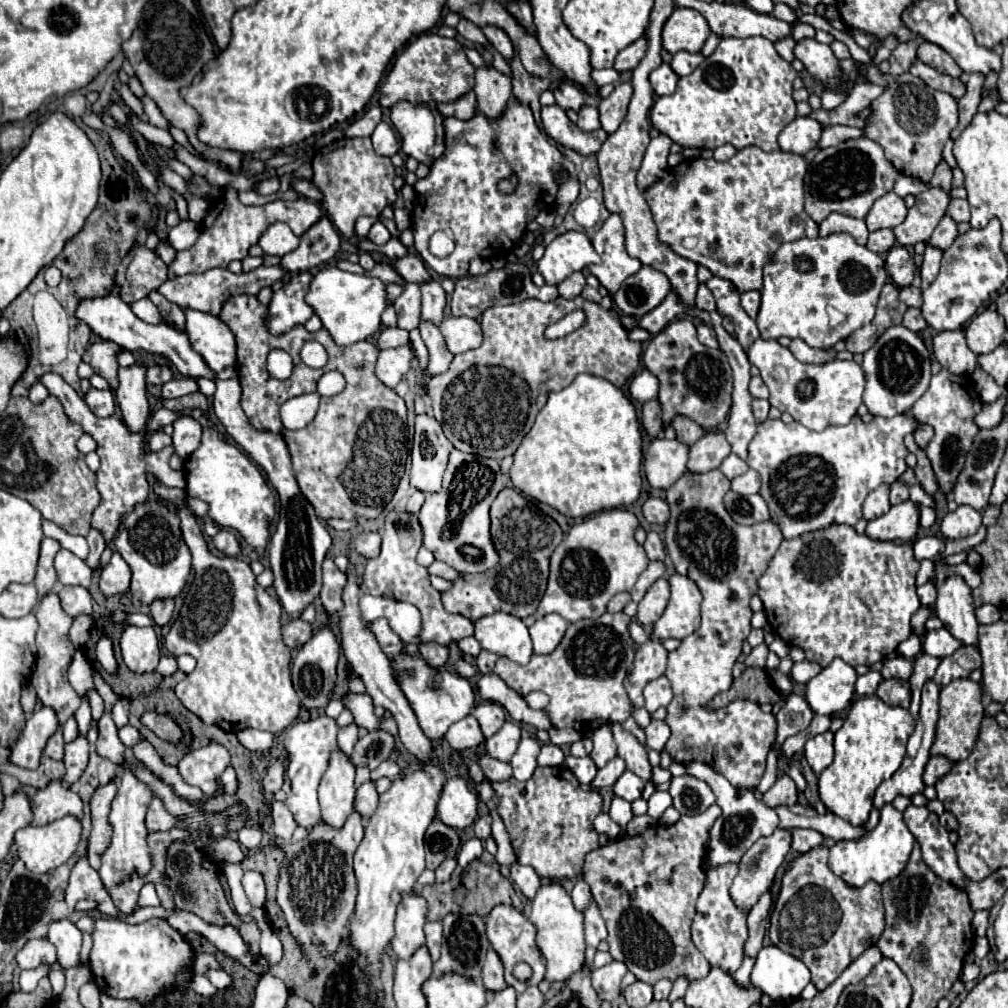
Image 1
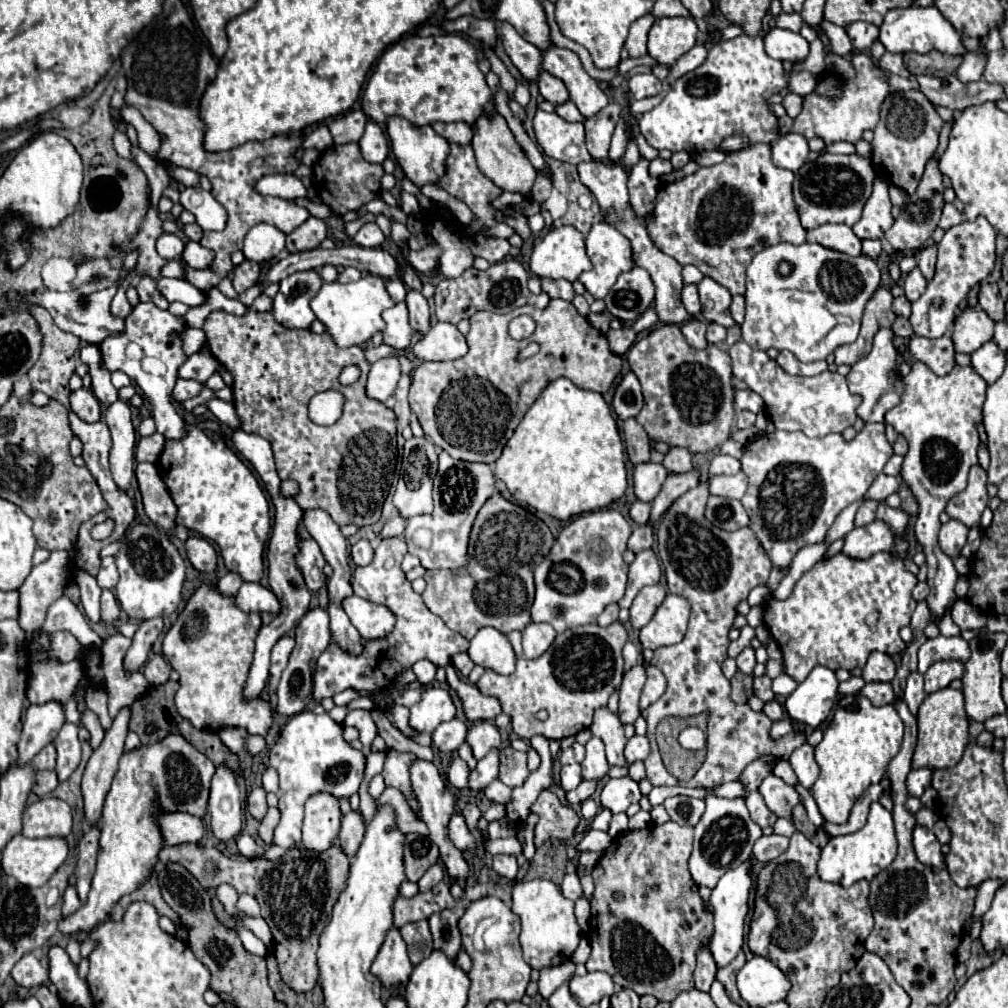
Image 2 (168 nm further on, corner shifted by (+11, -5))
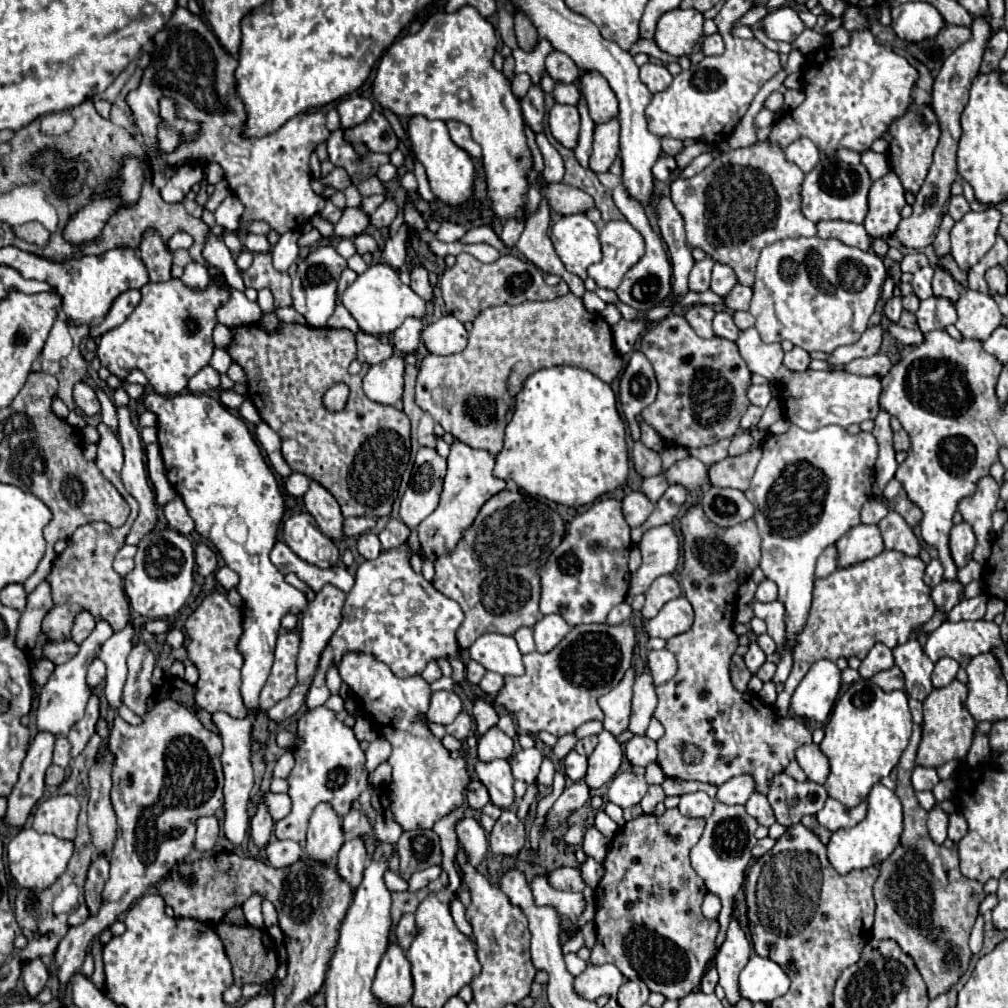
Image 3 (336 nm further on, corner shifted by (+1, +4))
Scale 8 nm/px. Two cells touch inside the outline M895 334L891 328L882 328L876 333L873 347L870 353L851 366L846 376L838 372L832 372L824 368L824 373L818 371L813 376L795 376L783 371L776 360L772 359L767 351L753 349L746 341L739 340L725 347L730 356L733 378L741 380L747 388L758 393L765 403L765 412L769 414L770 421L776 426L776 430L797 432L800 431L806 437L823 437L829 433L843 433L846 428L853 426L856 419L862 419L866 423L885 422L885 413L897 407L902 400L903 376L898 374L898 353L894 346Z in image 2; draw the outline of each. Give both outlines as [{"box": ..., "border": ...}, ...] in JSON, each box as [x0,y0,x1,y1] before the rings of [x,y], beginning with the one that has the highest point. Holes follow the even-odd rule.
[{"box":[846,328,903,423],"border":[[[882,328],[876,333],[873,340],[873,347],[870,353],[863,359],[851,366],[850,372],[846,374],[849,391],[860,397],[856,414],[857,418],[866,423],[885,422],[885,413],[897,407],[902,400],[903,376],[898,374],[898,353],[894,346],[895,334],[891,328]]]},{"box":[725,340,860,437],"border":[[[739,340],[725,347],[730,356],[733,378],[741,380],[747,388],[758,393],[765,403],[765,412],[769,414],[770,421],[776,426],[776,430],[797,432],[800,431],[806,437],[823,437],[829,433],[843,433],[846,428],[853,426],[857,419],[856,410],[860,404],[860,397],[849,391],[847,379],[838,372],[832,372],[824,368],[824,373],[818,371],[813,376],[795,376],[783,371],[776,360],[772,359],[767,351],[753,349],[746,341]]]}]

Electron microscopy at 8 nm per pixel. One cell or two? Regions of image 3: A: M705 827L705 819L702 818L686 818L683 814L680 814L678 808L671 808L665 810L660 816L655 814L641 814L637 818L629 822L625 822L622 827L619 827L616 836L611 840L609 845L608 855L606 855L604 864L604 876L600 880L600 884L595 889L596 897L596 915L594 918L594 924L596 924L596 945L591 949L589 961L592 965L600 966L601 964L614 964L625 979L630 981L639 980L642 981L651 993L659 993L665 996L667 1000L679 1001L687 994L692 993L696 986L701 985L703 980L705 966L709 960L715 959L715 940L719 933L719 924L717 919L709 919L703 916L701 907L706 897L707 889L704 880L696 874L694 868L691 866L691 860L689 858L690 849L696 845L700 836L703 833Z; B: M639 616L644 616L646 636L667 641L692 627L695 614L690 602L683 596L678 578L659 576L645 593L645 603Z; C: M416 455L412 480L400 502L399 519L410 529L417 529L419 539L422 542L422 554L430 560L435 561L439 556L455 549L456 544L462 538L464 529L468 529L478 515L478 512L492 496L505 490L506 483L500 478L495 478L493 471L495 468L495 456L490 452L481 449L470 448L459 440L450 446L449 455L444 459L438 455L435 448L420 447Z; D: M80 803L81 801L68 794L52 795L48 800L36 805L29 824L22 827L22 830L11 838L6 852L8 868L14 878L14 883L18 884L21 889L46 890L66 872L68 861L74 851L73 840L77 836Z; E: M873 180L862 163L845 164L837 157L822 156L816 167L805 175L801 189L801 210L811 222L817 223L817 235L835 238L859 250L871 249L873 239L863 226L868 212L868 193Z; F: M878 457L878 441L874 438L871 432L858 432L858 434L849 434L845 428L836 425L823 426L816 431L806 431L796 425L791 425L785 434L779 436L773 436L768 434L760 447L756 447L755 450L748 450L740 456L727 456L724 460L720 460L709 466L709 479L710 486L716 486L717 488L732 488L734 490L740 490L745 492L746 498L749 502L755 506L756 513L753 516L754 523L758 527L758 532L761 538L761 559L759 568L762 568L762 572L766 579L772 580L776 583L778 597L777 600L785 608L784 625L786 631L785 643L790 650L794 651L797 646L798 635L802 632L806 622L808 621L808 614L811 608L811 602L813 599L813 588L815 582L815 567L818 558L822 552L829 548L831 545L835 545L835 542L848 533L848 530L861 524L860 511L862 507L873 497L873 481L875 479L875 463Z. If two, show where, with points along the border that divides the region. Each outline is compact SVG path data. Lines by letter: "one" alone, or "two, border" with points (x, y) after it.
A: one
B: two, border (682, 595), (674, 597), (656, 615), (644, 620)
C: two, border (446, 459), (446, 470), (437, 506), (417, 528)
D: two, border (29, 823), (40, 833), (52, 833), (57, 837), (72, 841)
E: two, border (816, 222), (827, 219), (843, 219), (862, 224)
F: two, border (760, 446), (762, 454), (745, 493)

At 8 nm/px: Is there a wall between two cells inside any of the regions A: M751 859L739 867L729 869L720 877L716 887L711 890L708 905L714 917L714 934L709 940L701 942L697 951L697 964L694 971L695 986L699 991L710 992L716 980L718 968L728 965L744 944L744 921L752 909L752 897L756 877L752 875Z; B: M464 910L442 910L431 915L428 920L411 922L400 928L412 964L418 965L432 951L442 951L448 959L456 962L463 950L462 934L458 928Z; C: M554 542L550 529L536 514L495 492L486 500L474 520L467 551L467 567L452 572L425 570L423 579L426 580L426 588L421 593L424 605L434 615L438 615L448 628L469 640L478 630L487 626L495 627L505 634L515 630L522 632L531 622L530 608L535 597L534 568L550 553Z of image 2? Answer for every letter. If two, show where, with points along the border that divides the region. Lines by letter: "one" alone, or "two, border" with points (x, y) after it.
A: two, border (709, 940), (710, 953), (718, 967)
B: two, border (427, 920), (431, 935), (433, 949)
C: one

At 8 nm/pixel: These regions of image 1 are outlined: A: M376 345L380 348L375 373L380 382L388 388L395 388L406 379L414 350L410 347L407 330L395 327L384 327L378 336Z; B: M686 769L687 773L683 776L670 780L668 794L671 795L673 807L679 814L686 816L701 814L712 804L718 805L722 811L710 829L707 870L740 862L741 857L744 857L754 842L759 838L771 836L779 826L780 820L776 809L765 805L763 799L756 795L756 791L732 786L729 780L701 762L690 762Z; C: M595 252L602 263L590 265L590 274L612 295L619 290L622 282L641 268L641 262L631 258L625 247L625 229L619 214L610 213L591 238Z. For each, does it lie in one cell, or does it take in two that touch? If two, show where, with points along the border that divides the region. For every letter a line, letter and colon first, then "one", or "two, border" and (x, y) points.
A: two, border (409, 345), (399, 345), (380, 350)
B: two, border (685, 773), (701, 779), (715, 796), (716, 803)
C: one

